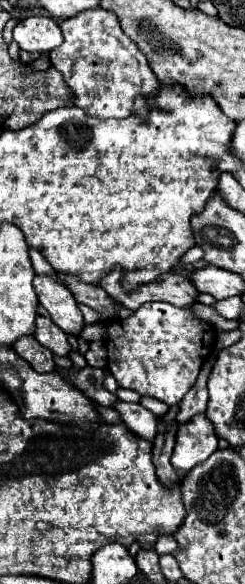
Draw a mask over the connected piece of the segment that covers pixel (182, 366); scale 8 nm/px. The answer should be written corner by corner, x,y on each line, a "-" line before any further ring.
157,301
145,303
129,317
111,323
105,345
107,367
119,387
175,405
195,385
205,357
211,355
211,349
215,347
215,327
195,319
189,307
179,309

